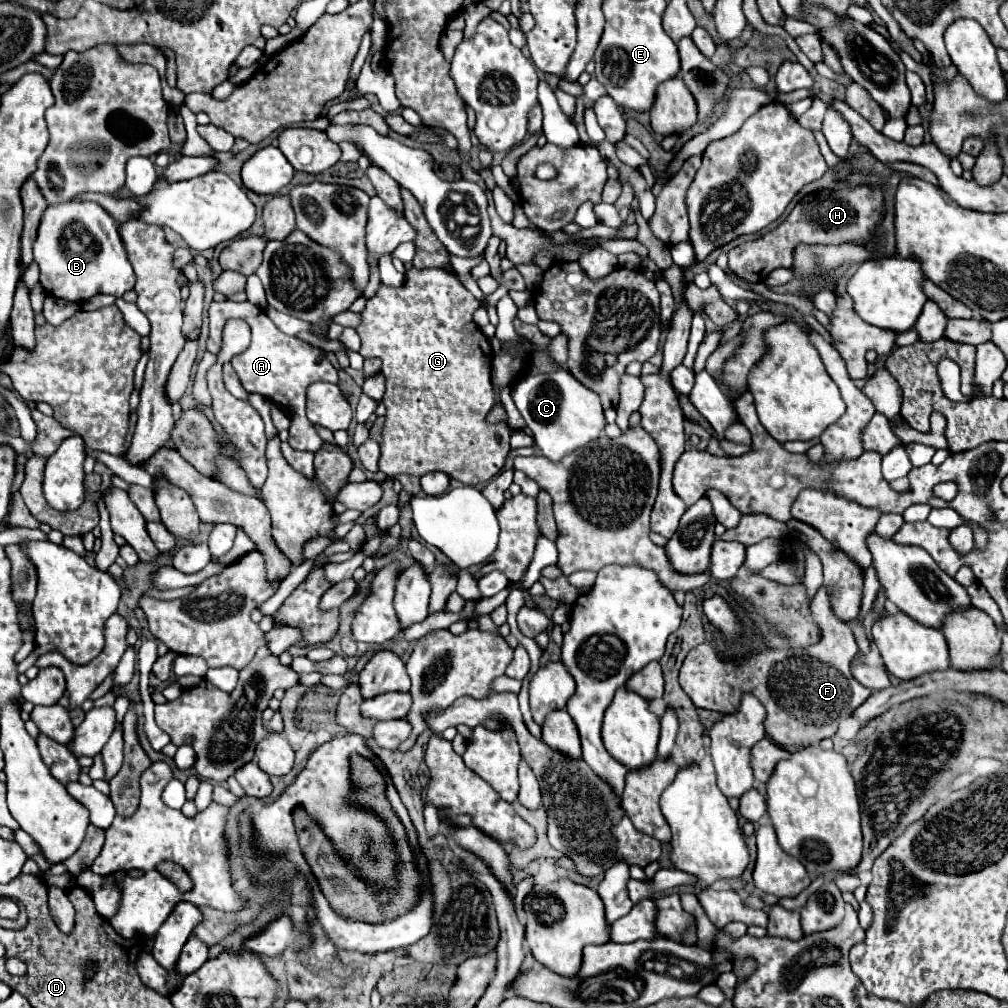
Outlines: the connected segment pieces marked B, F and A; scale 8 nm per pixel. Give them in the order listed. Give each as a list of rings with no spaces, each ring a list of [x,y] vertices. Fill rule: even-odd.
[[[71,201],[47,207],[39,223],[33,255],[41,271],[39,281],[45,293],[57,299],[83,303],[97,293],[121,297],[135,285],[133,267],[127,259],[127,251],[123,247],[119,229],[111,215],[103,211],[103,207],[99,207],[97,203]],[[81,229],[85,229],[91,235],[89,245],[81,241]]]
[[[823,587],[811,603],[811,617],[819,629],[821,639],[803,649],[761,649],[745,655],[743,659],[723,659],[715,647],[703,643],[689,651],[681,673],[679,685],[693,699],[695,707],[719,713],[731,713],[739,707],[743,693],[753,693],[767,709],[765,731],[785,749],[805,747],[833,737],[841,719],[849,717],[873,689],[863,687],[851,675],[851,659],[859,647],[847,623],[839,623],[827,607],[827,591]]]
[[[221,301],[221,303],[211,303],[209,307],[209,339],[207,339],[207,351],[211,353],[219,353],[221,349],[221,331],[223,331],[223,325],[229,317],[239,317],[239,319],[245,319],[251,327],[251,345],[249,349],[245,350],[241,355],[235,355],[231,359],[231,365],[233,369],[237,371],[239,379],[241,379],[241,385],[247,393],[259,393],[263,395],[265,399],[269,401],[275,401],[277,405],[285,407],[291,415],[291,427],[289,427],[289,445],[293,449],[301,449],[301,451],[311,451],[311,453],[317,453],[321,447],[323,447],[323,439],[319,437],[317,429],[311,425],[311,421],[307,419],[305,415],[305,403],[307,403],[307,387],[311,383],[317,383],[317,381],[327,381],[327,383],[335,383],[339,385],[339,377],[337,377],[337,369],[329,363],[327,357],[323,357],[327,353],[327,349],[319,347],[319,345],[313,345],[313,343],[308,343],[302,341],[296,337],[289,337],[281,331],[277,331],[275,323],[267,317],[267,315],[261,315],[261,309],[255,307],[253,303],[227,303],[227,301]]]

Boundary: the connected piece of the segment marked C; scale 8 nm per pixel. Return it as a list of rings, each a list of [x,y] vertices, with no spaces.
[[[567,369],[527,375],[527,379],[521,379],[515,385],[513,401],[533,433],[537,449],[551,461],[559,461],[563,459],[563,455],[585,447],[587,443],[597,439],[607,425],[599,395],[583,387]]]

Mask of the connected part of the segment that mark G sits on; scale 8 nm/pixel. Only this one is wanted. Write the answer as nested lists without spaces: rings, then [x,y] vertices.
[[[411,269],[405,273],[405,283],[403,287],[385,287],[381,285],[377,295],[373,299],[367,301],[365,309],[361,311],[361,323],[359,327],[355,329],[361,337],[361,355],[363,357],[379,357],[383,361],[383,367],[381,367],[381,373],[385,377],[385,397],[383,397],[383,405],[387,407],[387,413],[385,413],[385,425],[383,425],[383,441],[381,441],[381,459],[379,459],[379,469],[387,475],[387,477],[395,477],[395,475],[415,475],[415,477],[421,477],[425,473],[431,473],[431,471],[443,471],[447,473],[451,479],[457,479],[461,481],[463,485],[481,485],[481,483],[487,483],[489,479],[493,479],[495,475],[499,475],[505,467],[505,461],[507,461],[507,455],[509,455],[509,437],[511,437],[511,431],[505,423],[499,423],[499,425],[487,425],[487,415],[489,411],[497,405],[497,397],[493,393],[493,387],[491,387],[491,343],[489,339],[483,335],[483,331],[477,327],[477,323],[473,321],[473,313],[475,309],[479,307],[479,301],[461,285],[461,281],[445,271],[445,269]]]

